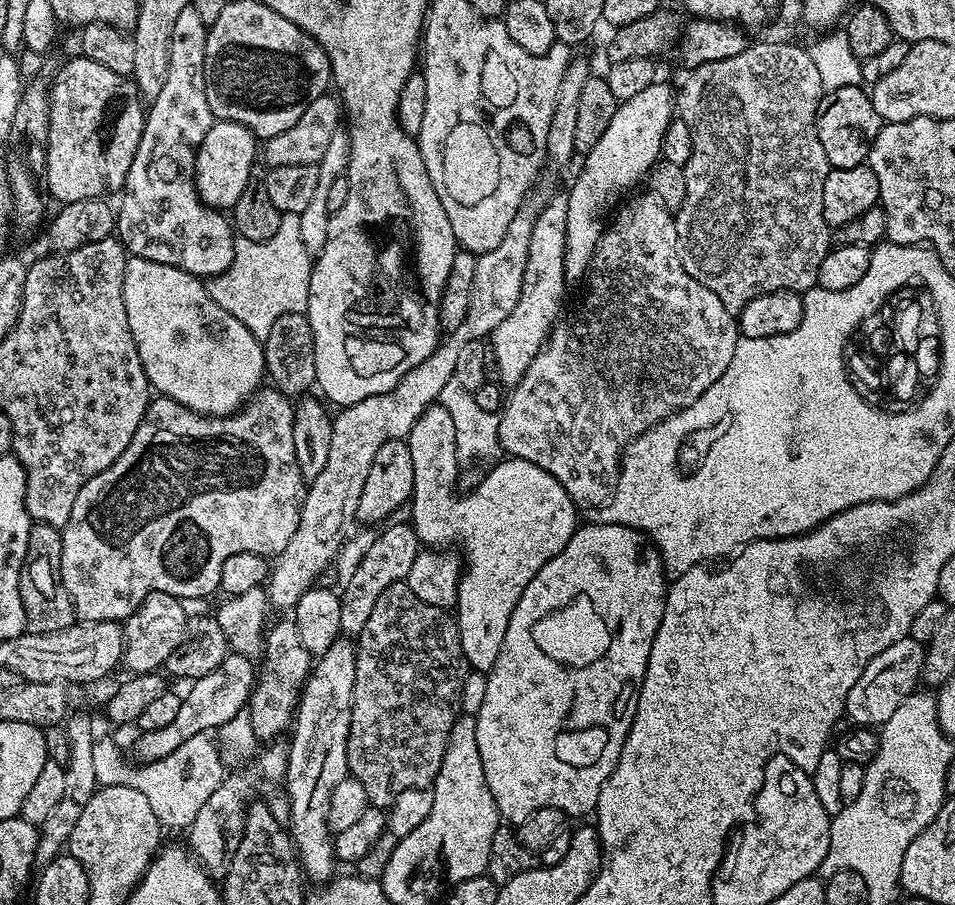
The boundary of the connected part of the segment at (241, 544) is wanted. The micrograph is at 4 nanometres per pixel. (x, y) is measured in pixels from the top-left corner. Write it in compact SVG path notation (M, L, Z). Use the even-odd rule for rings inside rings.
M272 386L257 391L239 412L231 416L203 416L200 412L174 402L169 396L157 395L149 403L138 430L134 430L134 438L130 438L130 446L122 450L120 457L111 466L94 478L90 478L90 482L86 482L82 490L78 490L74 510L70 510L70 522L66 522L62 529L60 582L66 594L70 594L77 617L89 624L103 620L124 622L138 610L140 603L152 591L160 591L184 602L208 598L212 591L215 593L219 589L222 562L226 562L230 554L249 552L265 558L275 558L282 550L286 550L286 542L290 542L290 538L294 538L294 530L298 530L306 491L306 481L298 466L298 458L294 450L293 411L293 401Z

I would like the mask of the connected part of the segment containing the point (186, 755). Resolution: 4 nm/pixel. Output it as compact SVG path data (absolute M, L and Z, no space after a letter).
M207 733L194 735L166 758L153 760L144 765L134 764L132 768L119 746L112 739L102 736L94 744L93 763L95 778L101 787L126 785L141 791L149 800L155 817L163 827L170 826L181 830L191 825L203 804L226 777L226 767L215 741Z

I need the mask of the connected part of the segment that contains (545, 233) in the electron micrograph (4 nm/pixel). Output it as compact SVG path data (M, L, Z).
M560 192L548 204L546 202L541 207L530 238L518 306L490 337L494 366L495 369L496 366L498 368L501 376L499 379L503 385L511 386L521 380L522 374L537 356L538 350L548 339L559 317L560 299L563 298L564 287L568 284L564 270L567 210L569 210L569 200L567 193L564 192Z

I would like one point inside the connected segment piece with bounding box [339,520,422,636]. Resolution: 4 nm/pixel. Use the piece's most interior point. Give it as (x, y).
(390, 556)

